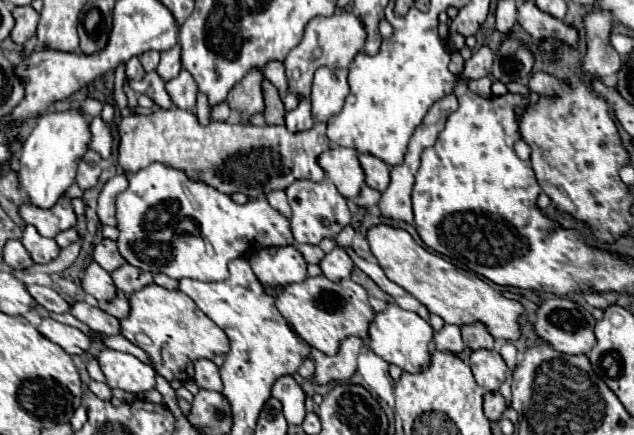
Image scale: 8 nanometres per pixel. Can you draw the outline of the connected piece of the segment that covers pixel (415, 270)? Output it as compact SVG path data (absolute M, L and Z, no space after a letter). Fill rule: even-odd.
M377 224L367 230L367 242L385 276L417 298L431 314L441 316L445 324L463 326L471 322L483 322L495 338L519 338L519 316L523 314L523 306L517 300L503 298L477 274L453 266L439 254L431 254L427 248L419 246L403 228Z

